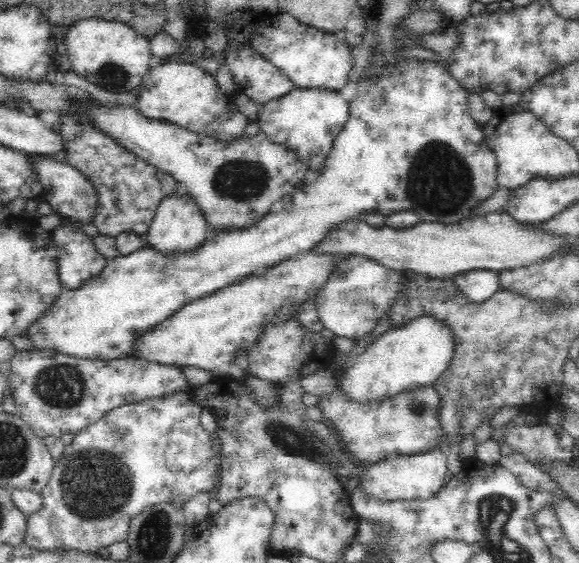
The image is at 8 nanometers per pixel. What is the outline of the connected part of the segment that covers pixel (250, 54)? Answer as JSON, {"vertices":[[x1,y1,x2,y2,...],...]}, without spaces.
{"vertices":[[242,46,226,53,226,66,236,85,236,93,244,93,260,106,278,100,294,89,292,81,254,49]]}

